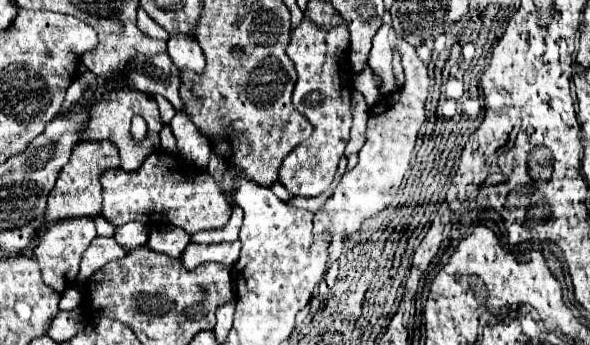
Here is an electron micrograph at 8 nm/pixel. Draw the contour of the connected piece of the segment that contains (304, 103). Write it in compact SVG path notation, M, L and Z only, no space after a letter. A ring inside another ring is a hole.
M309 18L291 32L291 44L287 46L289 58L295 62L297 84L293 90L293 106L313 124L311 138L297 144L281 166L281 184L295 196L317 196L329 188L335 178L339 160L349 140L351 130L351 94L353 94L353 70L347 66L349 50L347 24L323 30Z

